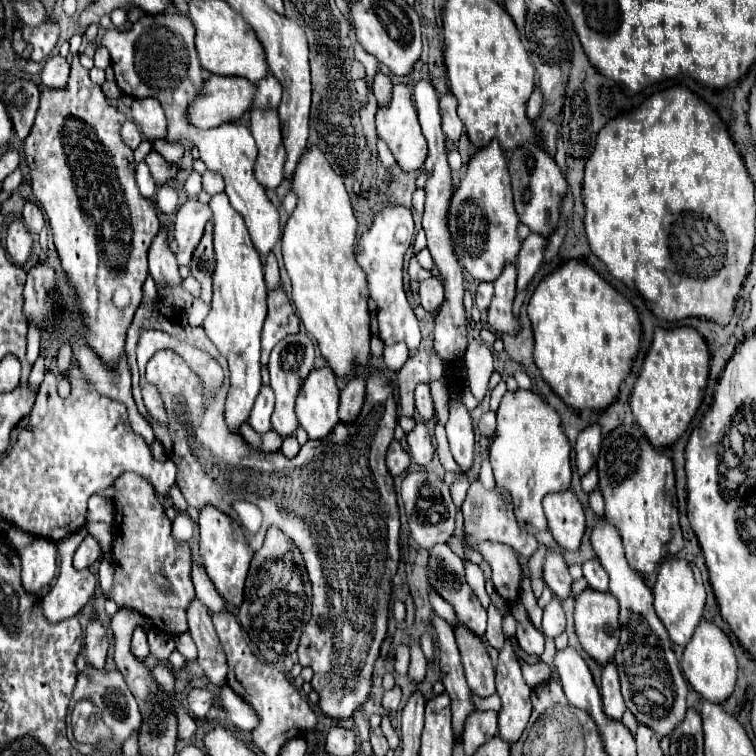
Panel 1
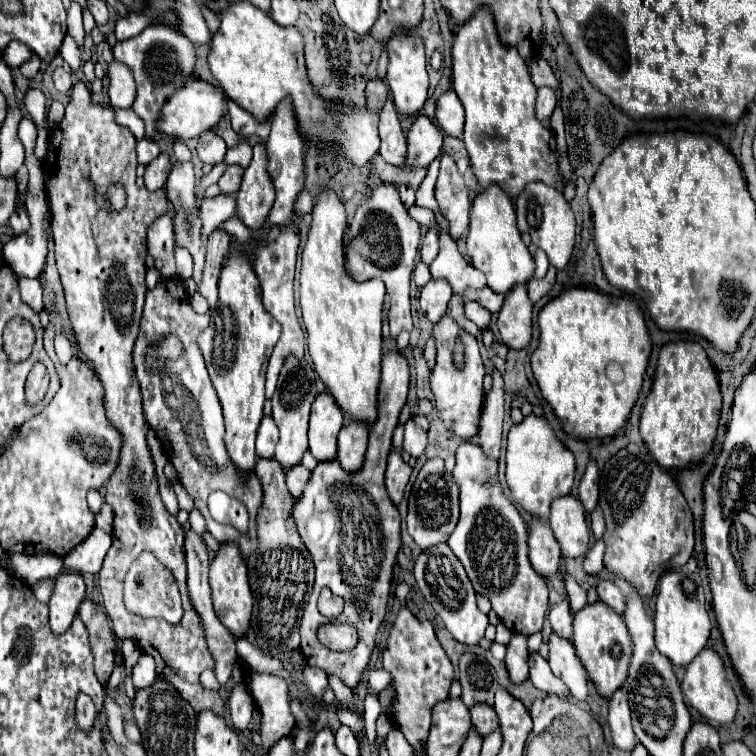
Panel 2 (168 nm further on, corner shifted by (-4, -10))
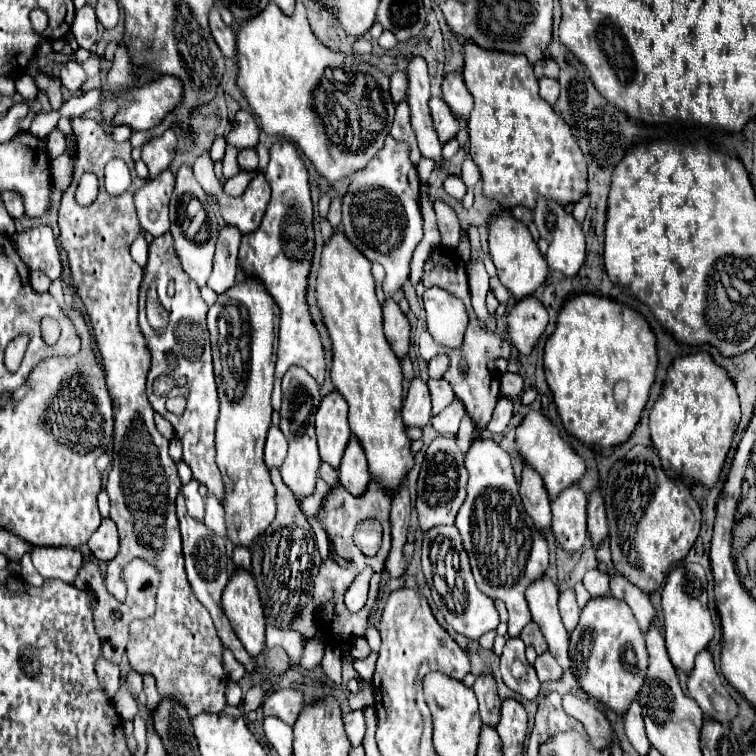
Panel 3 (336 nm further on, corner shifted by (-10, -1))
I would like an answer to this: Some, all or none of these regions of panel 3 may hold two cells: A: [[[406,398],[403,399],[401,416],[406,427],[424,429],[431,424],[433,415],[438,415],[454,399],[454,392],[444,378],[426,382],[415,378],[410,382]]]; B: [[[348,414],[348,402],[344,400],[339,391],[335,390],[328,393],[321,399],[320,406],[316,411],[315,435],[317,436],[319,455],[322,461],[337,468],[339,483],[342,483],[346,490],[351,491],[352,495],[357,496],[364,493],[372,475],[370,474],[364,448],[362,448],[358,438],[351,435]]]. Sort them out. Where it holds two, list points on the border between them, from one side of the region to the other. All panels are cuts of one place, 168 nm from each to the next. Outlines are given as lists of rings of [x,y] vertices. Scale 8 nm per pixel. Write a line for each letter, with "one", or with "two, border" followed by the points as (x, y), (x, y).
A: two, border (427, 383), (430, 397), (430, 412), (432, 415)
B: two, border (351, 435), (343, 452), (337, 468)

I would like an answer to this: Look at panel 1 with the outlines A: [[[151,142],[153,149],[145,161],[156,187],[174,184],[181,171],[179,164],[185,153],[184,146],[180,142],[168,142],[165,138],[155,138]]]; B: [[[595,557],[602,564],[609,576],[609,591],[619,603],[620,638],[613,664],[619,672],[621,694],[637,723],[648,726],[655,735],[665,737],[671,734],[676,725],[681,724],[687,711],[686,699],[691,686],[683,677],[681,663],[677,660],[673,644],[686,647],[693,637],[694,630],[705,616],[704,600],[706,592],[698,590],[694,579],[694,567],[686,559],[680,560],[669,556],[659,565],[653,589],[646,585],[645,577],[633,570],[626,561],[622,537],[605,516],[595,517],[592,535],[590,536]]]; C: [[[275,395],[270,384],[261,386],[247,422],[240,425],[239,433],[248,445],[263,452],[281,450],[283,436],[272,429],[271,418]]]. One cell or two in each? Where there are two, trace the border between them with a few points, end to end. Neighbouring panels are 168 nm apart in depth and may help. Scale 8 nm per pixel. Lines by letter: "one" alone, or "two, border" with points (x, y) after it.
A: two, border (153, 149), (167, 161), (178, 165)
B: two, border (652, 589), (653, 609), (673, 643)
C: two, border (247, 421), (260, 433), (271, 429)

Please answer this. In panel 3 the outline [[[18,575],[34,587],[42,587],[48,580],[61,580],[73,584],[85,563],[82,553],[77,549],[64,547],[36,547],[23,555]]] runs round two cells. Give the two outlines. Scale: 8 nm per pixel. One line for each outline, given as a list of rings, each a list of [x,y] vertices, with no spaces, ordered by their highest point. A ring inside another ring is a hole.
[[[36,547],[32,550],[34,568],[45,581],[56,579],[73,584],[82,564],[86,562],[79,548]]]
[[[31,549],[23,555],[22,560],[20,560],[22,566],[18,575],[20,575],[26,583],[30,583],[30,585],[34,585],[34,587],[42,587],[45,580],[34,568],[34,563],[32,563],[31,560],[32,552],[33,550]]]

